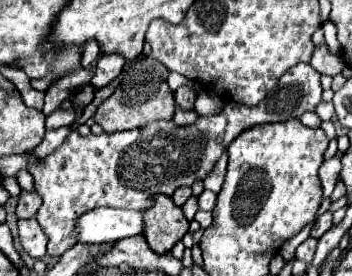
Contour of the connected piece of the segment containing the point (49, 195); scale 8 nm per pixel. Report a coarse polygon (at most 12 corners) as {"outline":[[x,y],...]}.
{"outline":[[310,63],[256,107],[82,137],[30,167],[48,255],[76,215],[144,211],[204,179],[242,129],[322,101]]}

